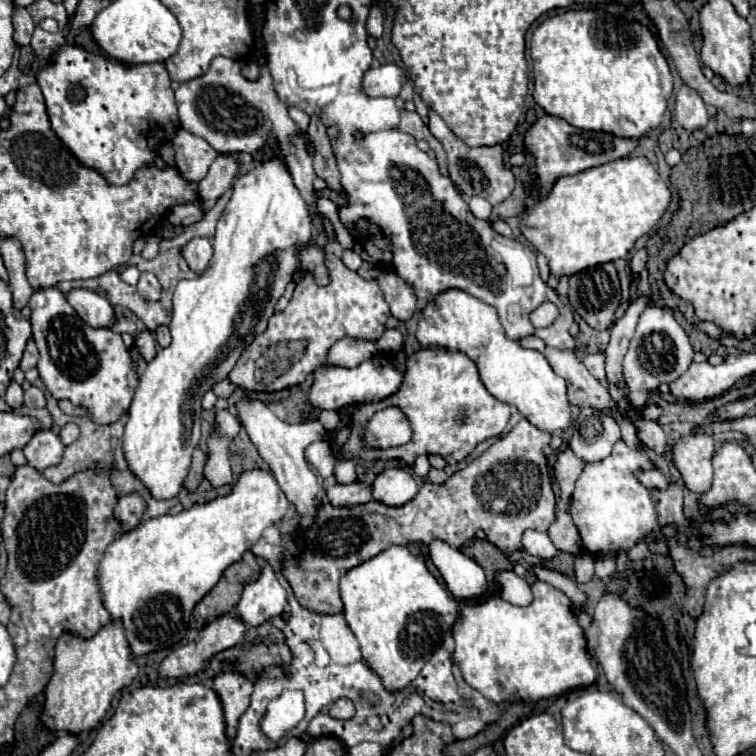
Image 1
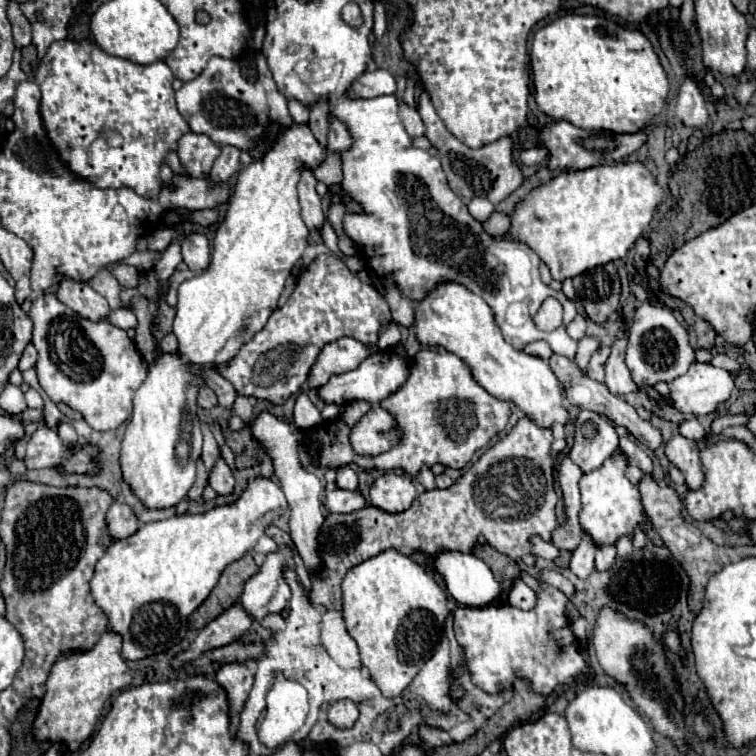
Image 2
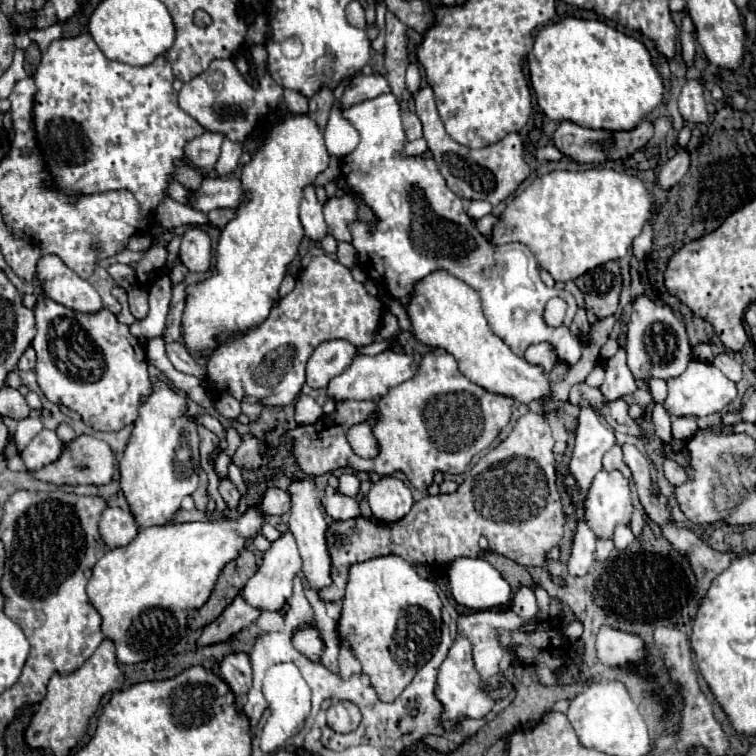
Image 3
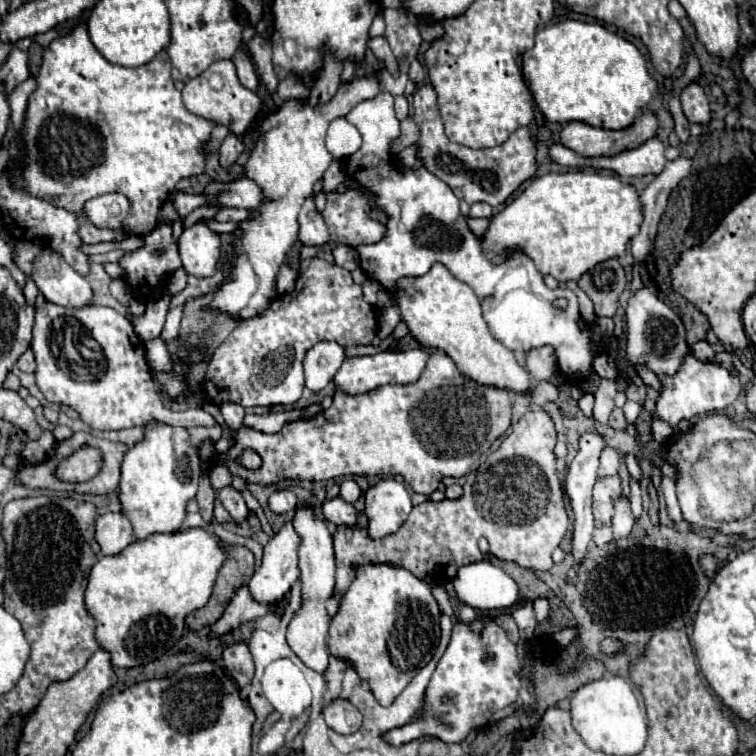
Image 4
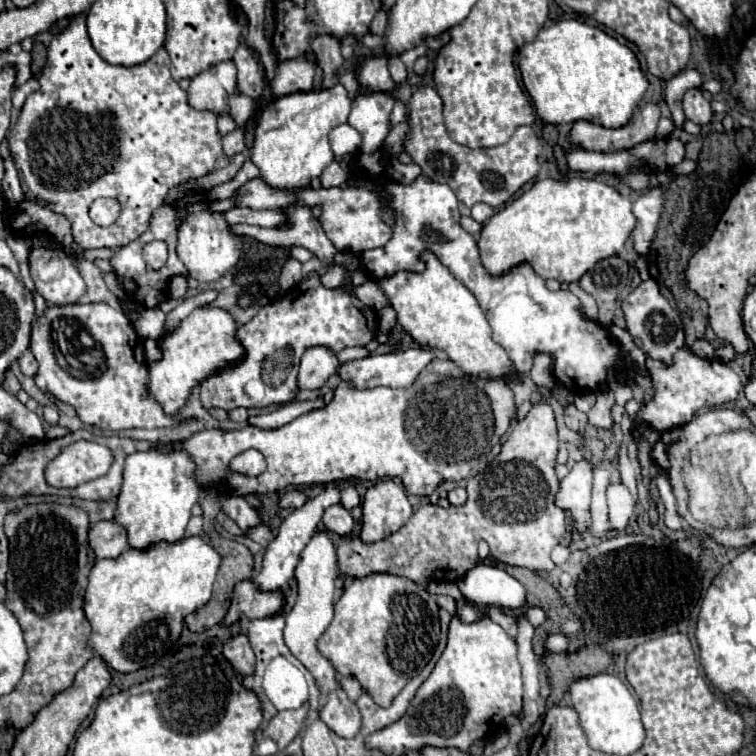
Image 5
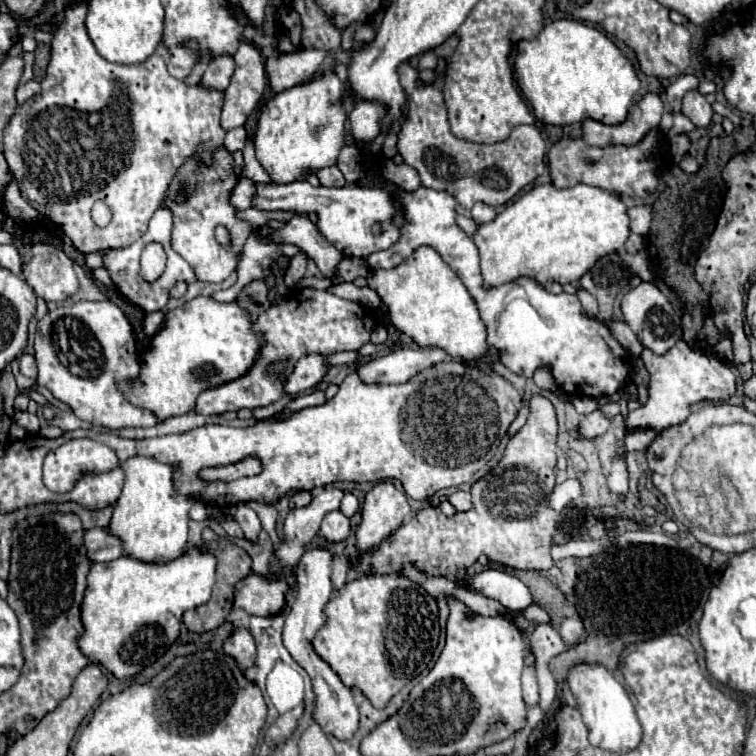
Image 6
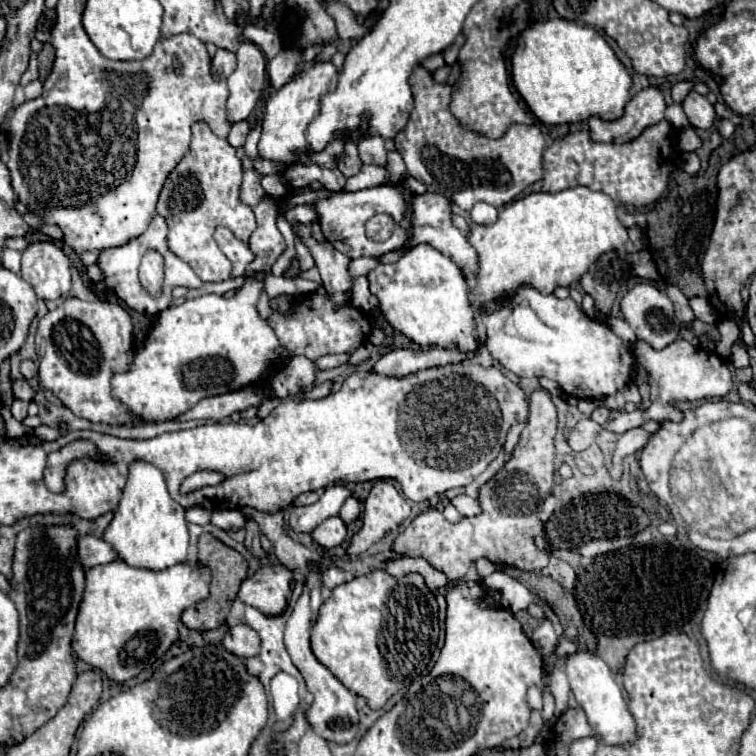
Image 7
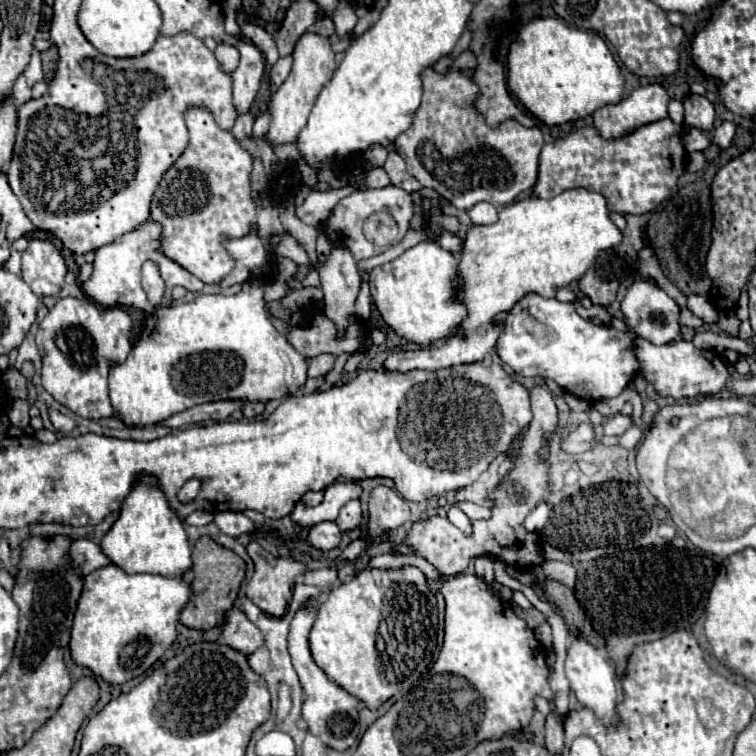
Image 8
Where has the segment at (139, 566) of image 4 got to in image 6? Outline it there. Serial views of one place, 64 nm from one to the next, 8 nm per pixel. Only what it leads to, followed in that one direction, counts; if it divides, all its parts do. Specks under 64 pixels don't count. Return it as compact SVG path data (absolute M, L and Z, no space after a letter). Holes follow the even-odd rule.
M202 546L186 548L178 558L160 564L140 562L130 556L120 556L110 562L92 564L88 572L88 588L82 602L84 634L78 640L80 650L90 660L108 668L116 678L128 678L138 674L146 666L152 666L178 638L182 626L182 614L210 600L214 574L216 574L216 556Z

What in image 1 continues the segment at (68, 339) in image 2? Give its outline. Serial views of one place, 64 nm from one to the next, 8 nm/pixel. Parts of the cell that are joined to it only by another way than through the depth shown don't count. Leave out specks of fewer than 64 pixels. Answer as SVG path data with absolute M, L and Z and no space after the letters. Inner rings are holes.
M56 286L34 290L28 306L32 308L32 336L40 350L38 372L50 394L56 400L66 398L76 406L88 408L90 418L98 424L118 420L130 408L138 386L130 352L120 334L86 326L68 304L66 294Z

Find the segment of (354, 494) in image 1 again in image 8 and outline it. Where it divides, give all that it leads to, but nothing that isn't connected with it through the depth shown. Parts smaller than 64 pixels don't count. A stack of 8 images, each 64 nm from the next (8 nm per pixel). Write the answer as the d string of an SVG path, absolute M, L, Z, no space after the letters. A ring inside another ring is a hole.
M320 522L312 526L308 532L308 542L322 552L336 548L340 540L342 540L342 530L338 528L336 522Z

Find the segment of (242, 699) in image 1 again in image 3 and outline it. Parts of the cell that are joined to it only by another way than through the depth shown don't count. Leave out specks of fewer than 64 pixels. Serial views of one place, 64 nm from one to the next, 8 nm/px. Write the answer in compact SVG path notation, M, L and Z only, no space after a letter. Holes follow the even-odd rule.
M228 654L220 664L220 678L230 686L234 696L246 694L252 686L252 666L248 654Z

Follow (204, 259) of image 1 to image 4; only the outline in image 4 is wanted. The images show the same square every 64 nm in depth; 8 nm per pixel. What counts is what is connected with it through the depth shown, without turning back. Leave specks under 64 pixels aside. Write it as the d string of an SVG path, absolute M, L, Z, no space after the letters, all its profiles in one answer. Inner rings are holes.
M202 222L184 228L178 240L178 250L184 270L198 278L212 276L218 262L224 262L226 258L226 246L222 244L220 236Z

